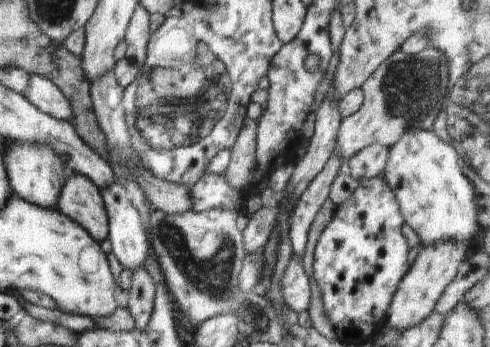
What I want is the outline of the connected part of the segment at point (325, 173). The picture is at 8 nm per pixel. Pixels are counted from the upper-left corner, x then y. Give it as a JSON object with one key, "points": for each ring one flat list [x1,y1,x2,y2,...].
{"points":[[334,151,324,170,316,175,316,178,306,187,306,191,296,199,294,207,292,207,289,219,289,237,293,255,300,261,303,259,308,244,310,227,318,211,328,199,330,187,332,187,332,183,338,175,338,169,340,169,343,162,344,159,340,155,336,155,336,151]]}

